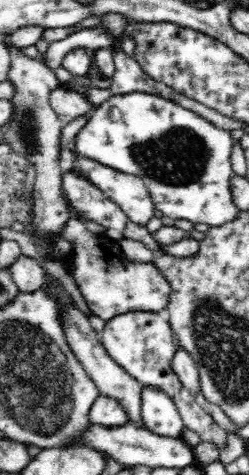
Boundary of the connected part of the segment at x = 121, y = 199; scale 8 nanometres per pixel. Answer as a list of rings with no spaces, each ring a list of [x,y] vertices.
[[[74,154],[75,166],[71,169],[84,176],[114,201],[130,222],[147,226],[156,218],[156,205],[142,178],[110,169],[94,160]]]

